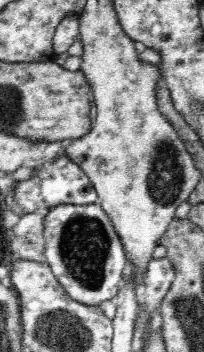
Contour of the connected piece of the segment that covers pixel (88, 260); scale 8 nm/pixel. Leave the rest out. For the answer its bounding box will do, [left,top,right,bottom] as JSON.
[42,202,129,307]

